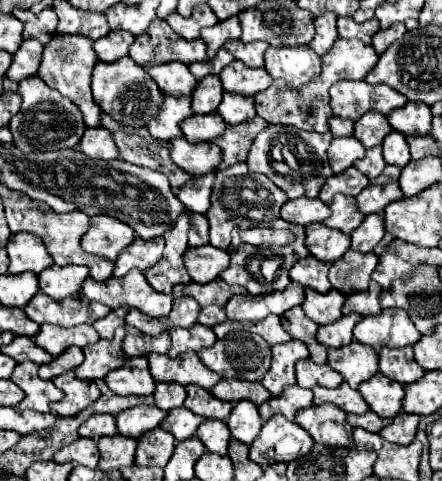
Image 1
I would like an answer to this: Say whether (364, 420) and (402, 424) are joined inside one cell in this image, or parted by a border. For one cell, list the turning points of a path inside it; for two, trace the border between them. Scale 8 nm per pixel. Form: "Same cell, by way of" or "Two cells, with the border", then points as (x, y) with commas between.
Two cells, with the border (378, 433), (380, 432), (380, 430), (382, 430), (382, 428), (384, 428), (384, 426), (388, 426), (388, 424), (391, 424), (392, 419)

